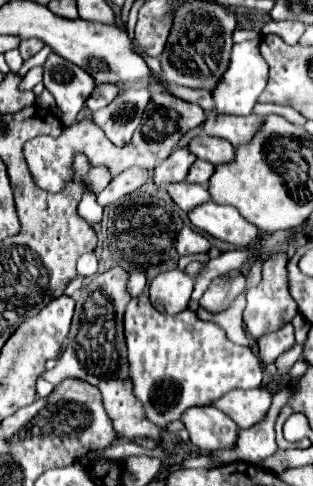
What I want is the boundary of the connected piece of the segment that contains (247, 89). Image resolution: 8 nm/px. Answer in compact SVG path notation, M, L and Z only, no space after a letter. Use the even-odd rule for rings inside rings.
M261 36L233 45L230 66L222 76L220 84L217 84L216 90L214 90L218 112L236 114L236 116L252 114L252 108L258 102L258 96L264 92L266 80L268 80L268 64L260 56L260 40Z

